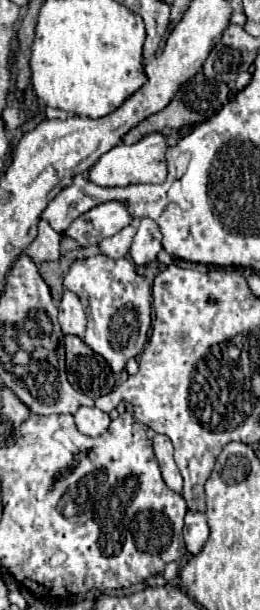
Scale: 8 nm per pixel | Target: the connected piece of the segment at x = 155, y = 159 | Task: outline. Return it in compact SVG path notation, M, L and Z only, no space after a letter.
M151 133L135 145L121 143L99 157L99 161L91 167L89 179L103 187L125 187L125 185L135 185L135 183L155 183L155 185L163 183L167 177L165 151L167 151L167 141L161 133Z

